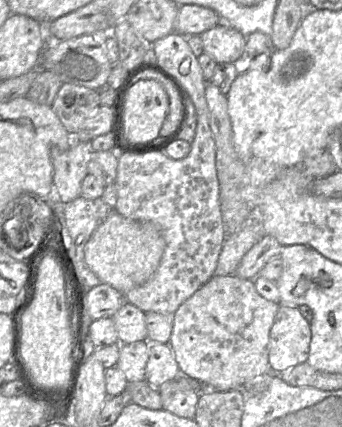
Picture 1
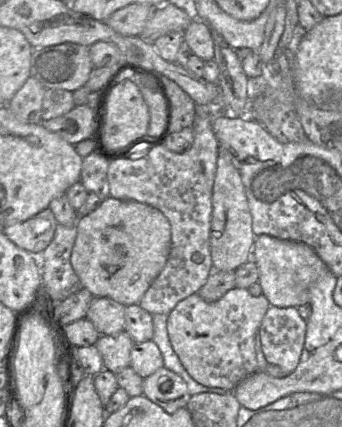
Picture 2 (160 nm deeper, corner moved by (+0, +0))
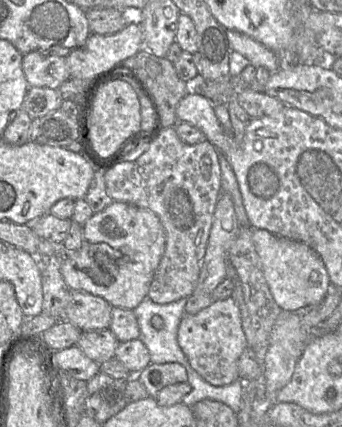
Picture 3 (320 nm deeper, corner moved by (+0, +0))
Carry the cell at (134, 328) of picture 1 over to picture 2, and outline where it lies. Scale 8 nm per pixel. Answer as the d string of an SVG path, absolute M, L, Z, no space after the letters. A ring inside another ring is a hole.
M94 297L86 318L100 335L113 335L125 330L126 306L107 297Z

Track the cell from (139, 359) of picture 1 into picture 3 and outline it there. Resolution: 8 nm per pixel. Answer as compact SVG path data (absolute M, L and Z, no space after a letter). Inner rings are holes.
M110 329L82 331L76 344L83 353L98 364L115 358L119 340Z

